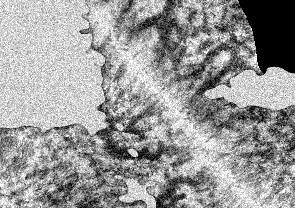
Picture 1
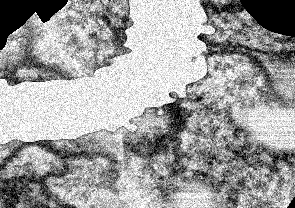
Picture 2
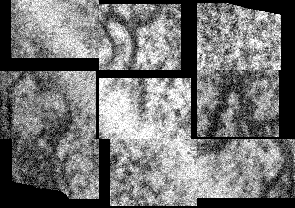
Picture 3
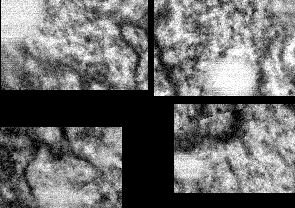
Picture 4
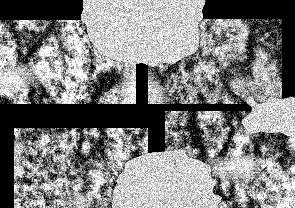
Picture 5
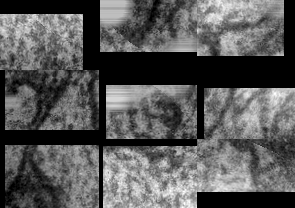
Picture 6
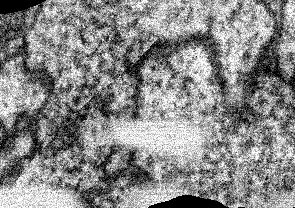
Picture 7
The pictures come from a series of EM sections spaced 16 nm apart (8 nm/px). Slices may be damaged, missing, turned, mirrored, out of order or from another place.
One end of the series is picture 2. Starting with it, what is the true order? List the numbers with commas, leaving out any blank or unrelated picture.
2, 1, 6, 5, 4, 7, 3

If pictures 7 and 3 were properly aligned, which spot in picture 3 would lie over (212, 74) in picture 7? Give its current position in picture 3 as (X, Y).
(208, 117)

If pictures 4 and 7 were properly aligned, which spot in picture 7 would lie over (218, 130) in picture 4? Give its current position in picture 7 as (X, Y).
(189, 52)

